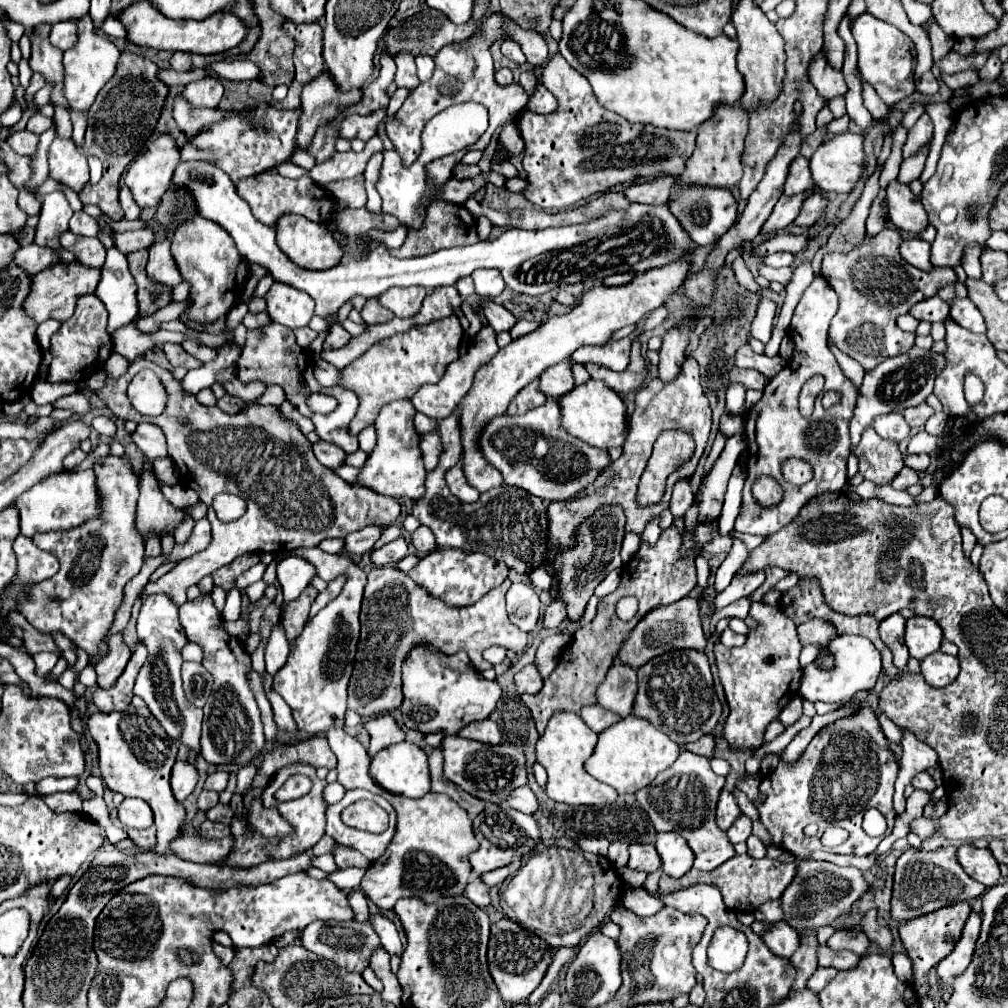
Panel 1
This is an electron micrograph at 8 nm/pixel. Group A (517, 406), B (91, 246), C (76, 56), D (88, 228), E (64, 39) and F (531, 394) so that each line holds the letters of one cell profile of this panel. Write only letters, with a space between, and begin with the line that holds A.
A F
B
C
D
E

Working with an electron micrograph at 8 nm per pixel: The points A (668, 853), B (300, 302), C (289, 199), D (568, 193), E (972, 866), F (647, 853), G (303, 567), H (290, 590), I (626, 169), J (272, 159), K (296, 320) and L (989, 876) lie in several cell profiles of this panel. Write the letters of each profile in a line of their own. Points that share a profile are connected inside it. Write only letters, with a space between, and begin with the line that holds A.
A
B K
C
D I
E L
F
G H
J

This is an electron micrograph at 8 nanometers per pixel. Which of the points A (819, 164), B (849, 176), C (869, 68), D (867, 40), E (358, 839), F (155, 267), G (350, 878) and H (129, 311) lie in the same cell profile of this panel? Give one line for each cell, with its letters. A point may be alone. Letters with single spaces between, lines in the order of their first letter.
A B
C D
E
F
G
H

